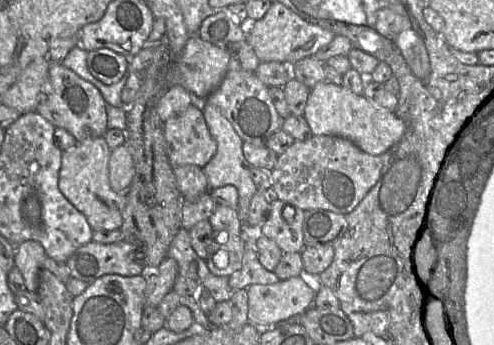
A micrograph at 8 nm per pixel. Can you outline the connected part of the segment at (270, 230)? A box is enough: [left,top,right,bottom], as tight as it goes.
[257,198,305,253]

